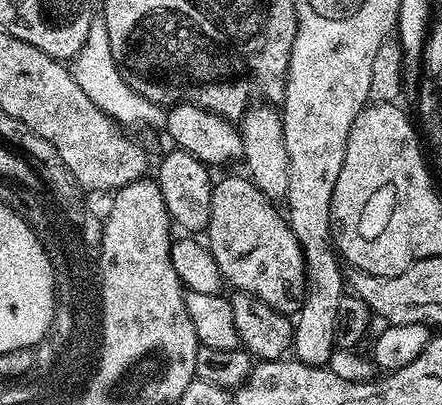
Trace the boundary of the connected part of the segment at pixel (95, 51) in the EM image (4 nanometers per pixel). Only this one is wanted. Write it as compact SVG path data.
M95 19L93 21L91 29L88 30L87 41L77 58L74 59L71 70L83 93L86 93L87 97L94 101L96 107L114 122L125 127L128 127L127 125L147 125L157 128L157 131L164 128L166 115L160 106L141 96L135 96L130 87L122 81L121 72L111 53L110 37L107 35L104 20Z

